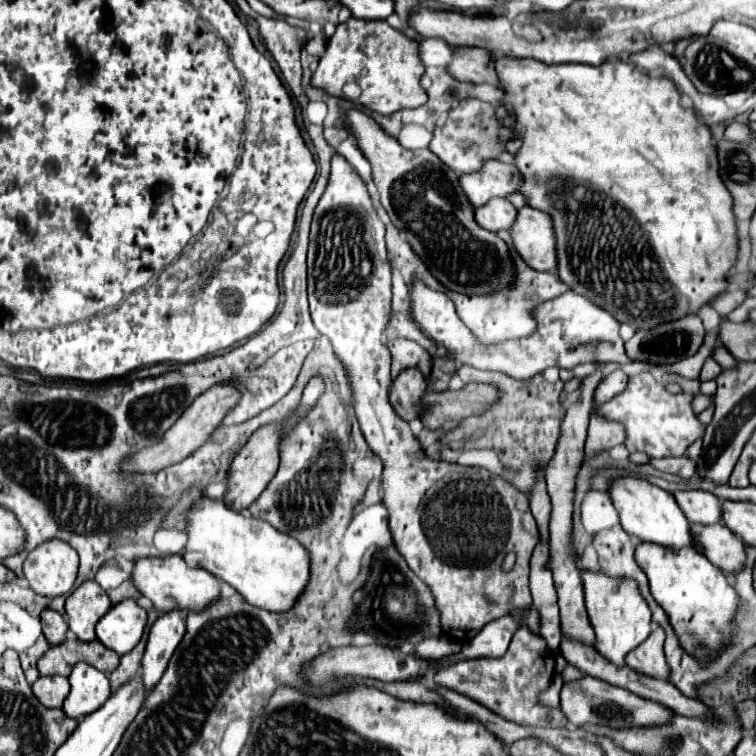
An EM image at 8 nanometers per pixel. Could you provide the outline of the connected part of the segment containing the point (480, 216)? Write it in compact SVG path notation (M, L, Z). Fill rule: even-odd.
M491 199L487 205L475 209L477 223L487 231L509 231L511 223L515 223L517 209L507 199Z

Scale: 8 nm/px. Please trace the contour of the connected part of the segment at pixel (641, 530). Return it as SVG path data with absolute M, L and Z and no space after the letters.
M617 479L613 483L613 487L609 489L613 505L619 513L621 525L623 529L637 537L639 541L647 541L647 543L657 543L663 545L667 549L679 551L683 547L691 547L693 545L693 531L691 531L691 523L689 519L683 515L681 507L677 505L675 497L667 491L663 491L661 487L645 481L645 479Z

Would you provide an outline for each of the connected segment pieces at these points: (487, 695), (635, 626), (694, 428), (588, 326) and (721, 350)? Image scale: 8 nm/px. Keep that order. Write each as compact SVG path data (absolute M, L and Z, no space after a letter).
M525 627L519 629L511 640L511 645L505 655L501 657L481 657L459 661L451 666L439 670L434 675L434 682L457 693L469 695L471 699L479 701L493 713L519 723L519 725L539 725L539 727L565 727L567 719L561 709L547 709L539 705L537 693L543 691L555 673L555 655L547 647L545 639L533 635Z
M583 571L585 583L585 605L589 613L589 621L595 629L595 649L607 661L617 667L625 667L625 657L631 649L641 645L651 633L651 609L645 599L639 595L639 589L629 579L613 579L605 573L589 573Z
M651 373L629 377L627 389L615 395L611 401L599 405L597 413L607 421L615 421L625 427L625 447L629 453L641 451L653 459L685 455L685 449L695 439L701 439L705 429L691 411L691 395L669 393Z
M413 283L411 311L413 311L413 319L427 333L427 337L431 337L435 343L443 343L459 361L481 369L505 371L515 379L529 379L547 367L573 369L579 363L591 363L595 359L629 363L623 341L619 337L619 321L575 291L567 291L551 299L549 303L537 307L535 311L537 331L531 337L505 341L501 345L489 345L489 347L477 343L471 331L459 321L453 301L445 293L441 295L425 287L423 283Z
M715 347L713 349L713 355L711 355L721 367L733 367L735 365L735 359L733 359L733 355L725 349L725 347Z

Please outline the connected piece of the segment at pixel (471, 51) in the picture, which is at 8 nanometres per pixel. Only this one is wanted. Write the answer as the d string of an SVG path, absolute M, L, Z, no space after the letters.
M459 47L453 63L447 67L447 71L457 79L457 81L465 81L465 83L489 83L499 87L499 77L495 71L495 57L491 53L487 53L485 49L477 49L477 47Z

